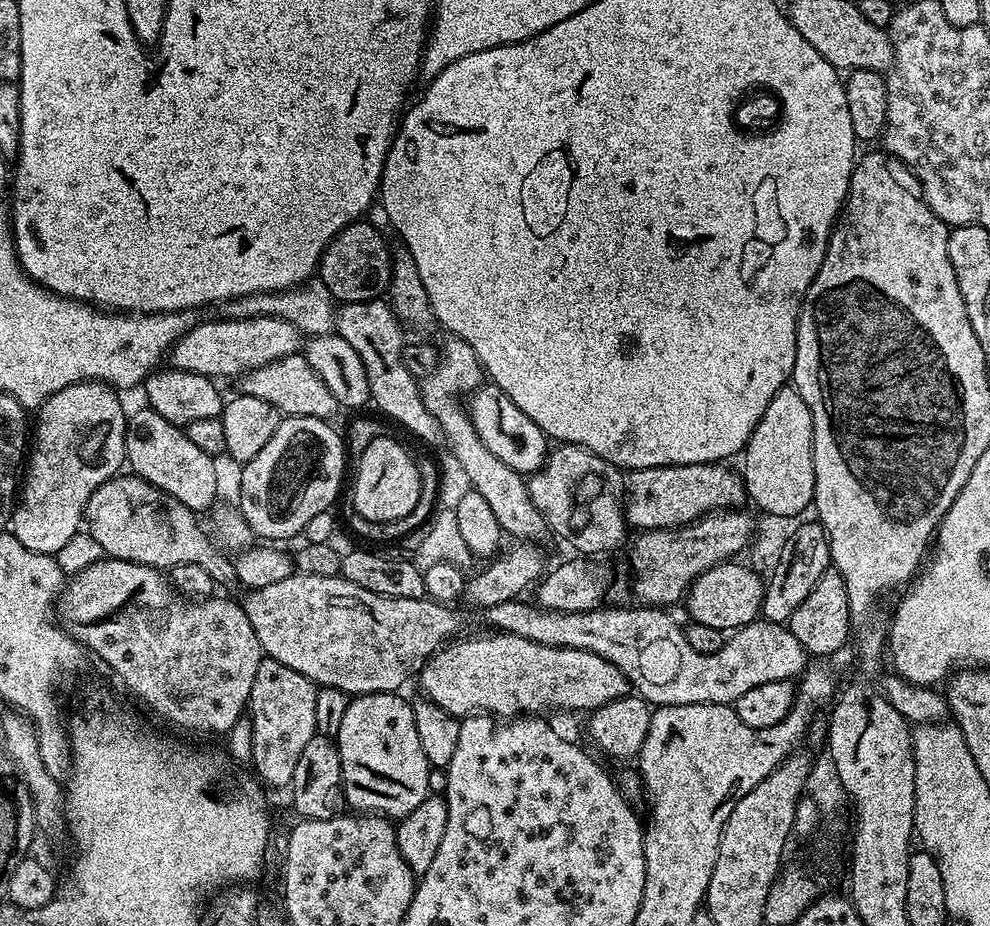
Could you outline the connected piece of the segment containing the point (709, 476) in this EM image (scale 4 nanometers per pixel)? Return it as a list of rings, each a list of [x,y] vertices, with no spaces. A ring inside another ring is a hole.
[[[727,463],[694,466],[650,466],[629,471],[626,476],[626,520],[636,530],[682,528],[712,512],[745,507],[744,477]]]

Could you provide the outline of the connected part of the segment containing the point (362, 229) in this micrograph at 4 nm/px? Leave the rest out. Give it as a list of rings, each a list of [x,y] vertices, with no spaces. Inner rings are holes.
[[[366,220],[348,224],[328,244],[320,256],[317,277],[326,286],[333,301],[353,304],[379,299],[391,284],[392,252],[383,238],[381,229]]]

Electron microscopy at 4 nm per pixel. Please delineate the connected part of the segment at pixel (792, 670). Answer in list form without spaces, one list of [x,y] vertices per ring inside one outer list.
[[[517,598],[510,602],[498,602],[498,606],[490,606],[479,613],[480,620],[489,624],[489,629],[498,632],[518,634],[518,638],[530,638],[539,644],[555,648],[573,648],[574,650],[590,650],[590,654],[598,654],[598,658],[606,658],[606,662],[614,662],[618,670],[628,679],[635,695],[641,696],[652,706],[687,709],[686,706],[698,704],[735,705],[742,694],[763,686],[768,682],[792,680],[799,677],[809,667],[810,657],[805,652],[802,642],[794,638],[794,634],[784,624],[771,624],[769,620],[758,618],[753,624],[733,631],[718,654],[698,654],[690,642],[686,642],[684,628],[676,625],[671,611],[660,606],[635,606],[636,608],[608,608],[601,606],[582,614],[566,614],[555,612],[549,608],[541,608],[535,602]]]

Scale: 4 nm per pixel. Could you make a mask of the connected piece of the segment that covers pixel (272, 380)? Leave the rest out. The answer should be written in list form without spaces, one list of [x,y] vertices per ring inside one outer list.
[[[303,354],[278,358],[266,366],[258,366],[239,377],[238,384],[240,384],[239,391],[243,395],[262,398],[262,402],[270,402],[270,406],[280,411],[281,417],[309,416],[328,420],[335,412],[338,412],[334,394],[330,394],[330,388],[326,386],[326,382],[318,378],[318,374]]]

